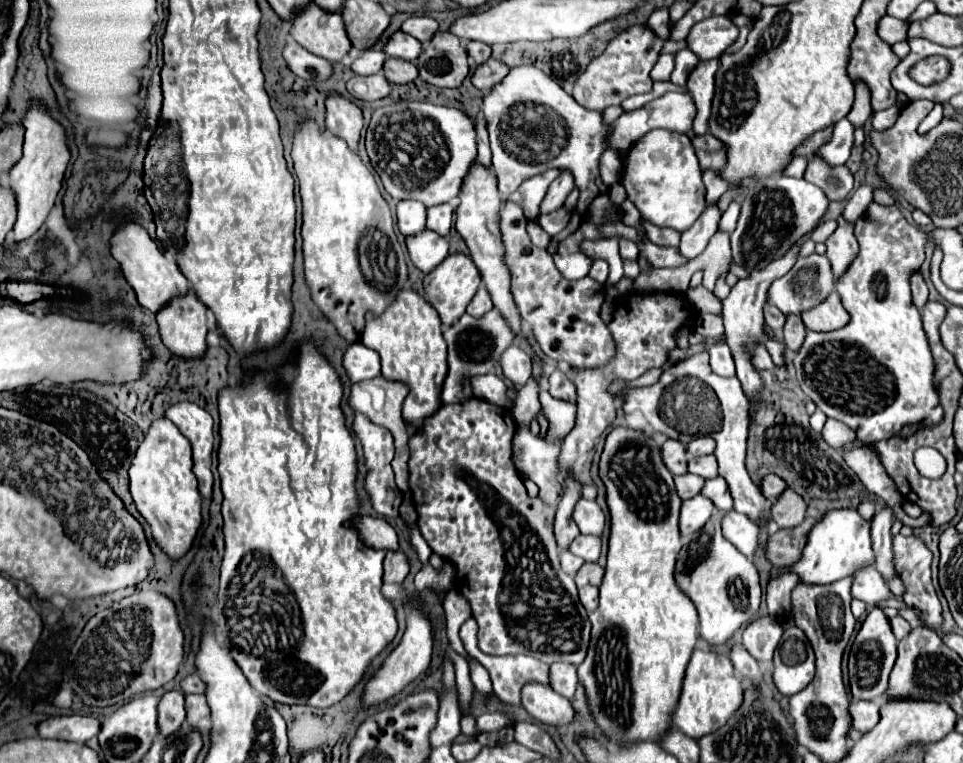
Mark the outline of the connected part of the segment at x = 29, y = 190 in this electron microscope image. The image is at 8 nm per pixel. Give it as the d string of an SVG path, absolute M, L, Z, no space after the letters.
M35 102L31 110L23 118L25 126L25 142L23 142L23 158L15 164L15 168L9 172L9 188L15 194L17 200L17 220L13 226L13 238L15 242L25 242L31 236L35 236L47 214L51 212L57 192L61 190L63 174L69 162L69 148L65 142L65 130L59 122L55 122L47 108L41 102Z

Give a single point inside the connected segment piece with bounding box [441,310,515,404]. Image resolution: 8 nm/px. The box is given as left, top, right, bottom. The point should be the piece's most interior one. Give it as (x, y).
(475, 346)

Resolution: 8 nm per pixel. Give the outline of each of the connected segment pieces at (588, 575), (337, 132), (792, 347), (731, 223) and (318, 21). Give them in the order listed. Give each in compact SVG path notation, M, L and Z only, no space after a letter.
M585 562L585 564L579 568L579 572L575 574L575 584L577 584L577 588L587 586L587 584L599 586L599 584L601 584L601 578L603 578L603 572L605 572L605 570L603 570L599 564L589 564L589 562Z
M341 96L327 98L325 106L327 106L327 130L333 136L345 140L351 152L357 152L363 128L363 114L359 106Z
M789 314L783 326L783 338L785 338L785 346L791 354L795 354L799 350L799 344L803 344L803 336L805 336L805 324L801 322L801 316L797 314Z
M731 202L729 208L723 212L723 218L719 222L719 228L725 230L725 232L733 232L737 226L737 220L740 214L740 204L737 202Z
M309 4L299 18L291 22L291 36L305 50L329 62L341 62L351 50L341 14L327 14L317 4Z

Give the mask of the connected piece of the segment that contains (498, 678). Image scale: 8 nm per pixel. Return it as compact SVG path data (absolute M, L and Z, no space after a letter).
M473 617L463 622L459 630L459 636L463 640L463 646L465 650L469 652L471 658L475 658L481 666L487 668L489 676L491 676L491 682L493 682L493 690L495 690L495 696L503 702L503 704L509 704L509 706L521 706L521 690L525 684L529 682L539 682L539 684L549 684L549 666L531 658L531 656L523 656L523 654L517 654L517 656L507 656L507 658L493 658L493 656L487 656L483 654L479 648L477 648L477 624Z

